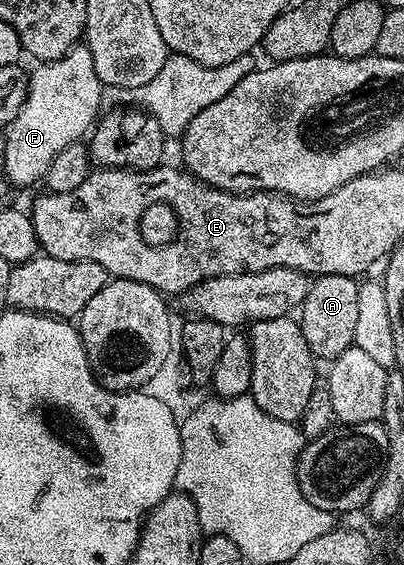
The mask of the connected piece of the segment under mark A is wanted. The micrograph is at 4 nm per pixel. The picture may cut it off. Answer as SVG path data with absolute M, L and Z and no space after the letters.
M325 274L310 281L297 319L316 358L330 362L354 345L357 323L357 300L360 281L353 276Z

